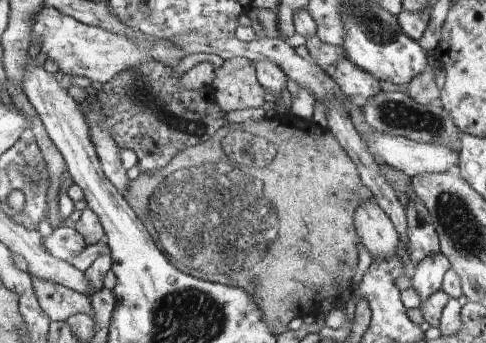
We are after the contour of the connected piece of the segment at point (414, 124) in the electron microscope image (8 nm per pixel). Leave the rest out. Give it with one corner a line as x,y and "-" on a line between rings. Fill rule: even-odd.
380,91
374,97
368,99
365,105
365,117
367,122
375,130
389,133
393,136
402,136
417,142
432,143
432,142
442,142
443,144
448,144
452,151
454,148
460,150
460,132
461,129
456,127
454,120
448,116
448,111
443,109
442,106
436,107
436,105
422,105
407,93
402,92
387,92

